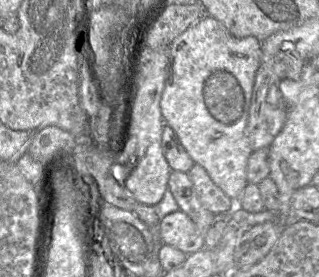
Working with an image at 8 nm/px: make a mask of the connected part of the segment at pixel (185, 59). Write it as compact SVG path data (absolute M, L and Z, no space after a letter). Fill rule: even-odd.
M205 16L199 22L188 28L181 35L176 37L168 47L169 65L168 74L165 81L164 90L161 97L161 113L165 124L169 125L178 136L181 144L186 149L192 160L201 165L211 180L232 200L237 201L242 195L247 181L247 163L253 148L246 135L246 126L249 116L249 109L251 105L252 92L255 82L256 72L260 66L261 61L261 41L253 36L244 38L236 38L232 36L227 28L213 17Z

